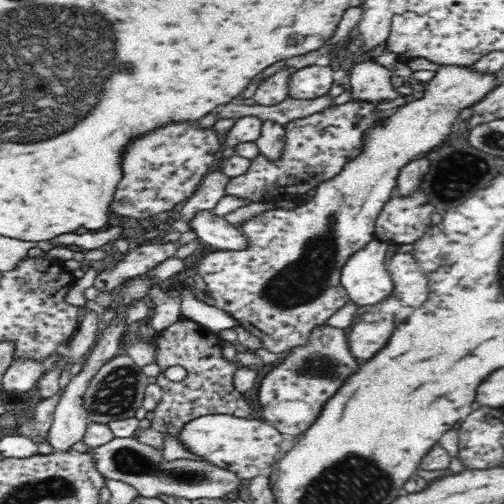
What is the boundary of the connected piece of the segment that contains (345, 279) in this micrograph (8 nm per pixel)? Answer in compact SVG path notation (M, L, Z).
M373 239L349 258L342 268L341 285L357 306L372 306L394 290L386 267L388 242Z

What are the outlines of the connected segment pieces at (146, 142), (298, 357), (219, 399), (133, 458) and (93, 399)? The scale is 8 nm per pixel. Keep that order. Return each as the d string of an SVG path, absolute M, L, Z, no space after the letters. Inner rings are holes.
M198 121L164 124L128 142L122 154L122 180L116 186L111 211L134 219L150 219L189 200L205 175L221 158L221 139L212 128L200 128Z
M320 324L314 328L306 344L290 348L282 363L270 370L259 384L259 403L263 418L281 434L301 435L320 416L328 398L358 370L358 362L350 354L348 336L342 329Z
M180 318L160 332L154 360L160 367L156 383L162 387L160 404L154 408L151 427L162 434L170 434L178 439L182 428L190 420L206 415L250 416L250 404L234 386L234 372L241 368L236 360L227 360L222 355L222 340L209 328L188 318ZM170 366L183 366L187 377L184 380L172 381L162 374Z
M134 436L114 437L106 444L89 447L98 472L101 472L106 479L120 480L134 486L144 498L156 498L159 494L164 494L176 499L187 499L190 502L196 498L222 499L232 491L244 490L245 483L228 470L218 468L215 464L204 460L181 458L166 461L161 451L142 444Z
M118 355L104 363L96 374L90 378L90 384L84 392L84 407L88 411L88 418L100 424L108 424L114 420L126 420L134 418L136 410L142 408L146 386L150 380L140 368L126 355Z

